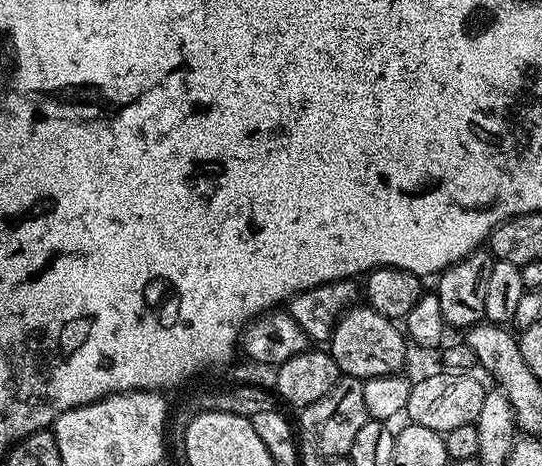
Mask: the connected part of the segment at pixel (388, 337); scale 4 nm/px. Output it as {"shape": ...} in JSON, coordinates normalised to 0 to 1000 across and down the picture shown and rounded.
{"shape":[[[657,655],[627,676],[611,710],[607,751],[633,805],[686,813],[734,805],[751,779],[753,730],[731,687],[696,672],[675,655]]]}

